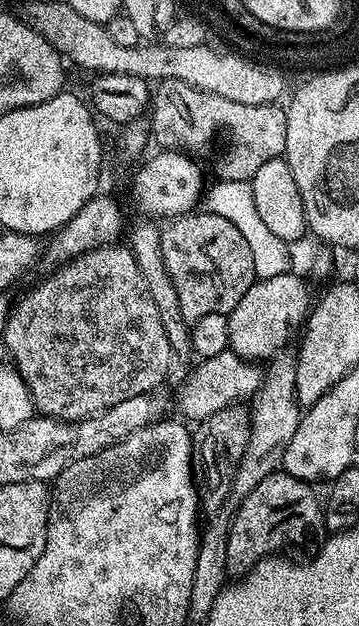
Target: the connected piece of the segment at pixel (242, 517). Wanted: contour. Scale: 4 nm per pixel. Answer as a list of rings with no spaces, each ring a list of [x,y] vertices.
[[[278,469],[259,481],[259,485],[236,504],[227,537],[227,565],[234,576],[244,576],[260,559],[284,552],[284,547],[306,547],[313,553],[325,542],[325,509],[313,487],[312,482],[296,479]]]

